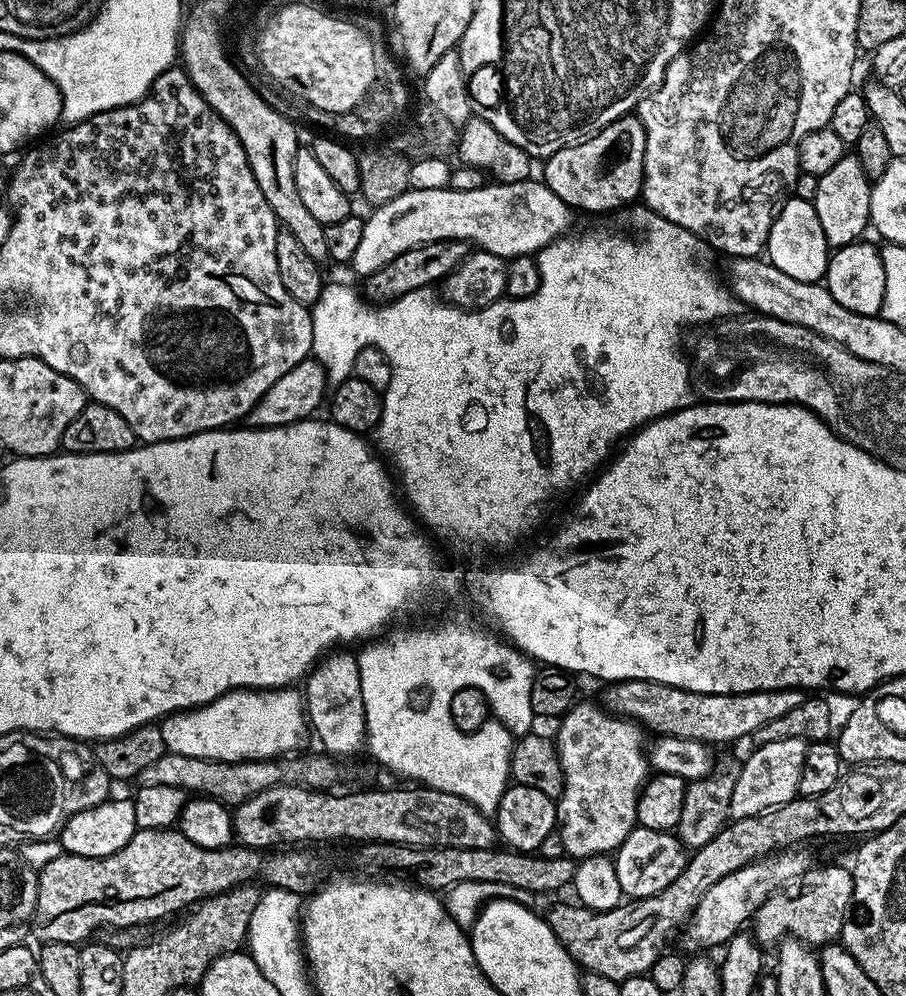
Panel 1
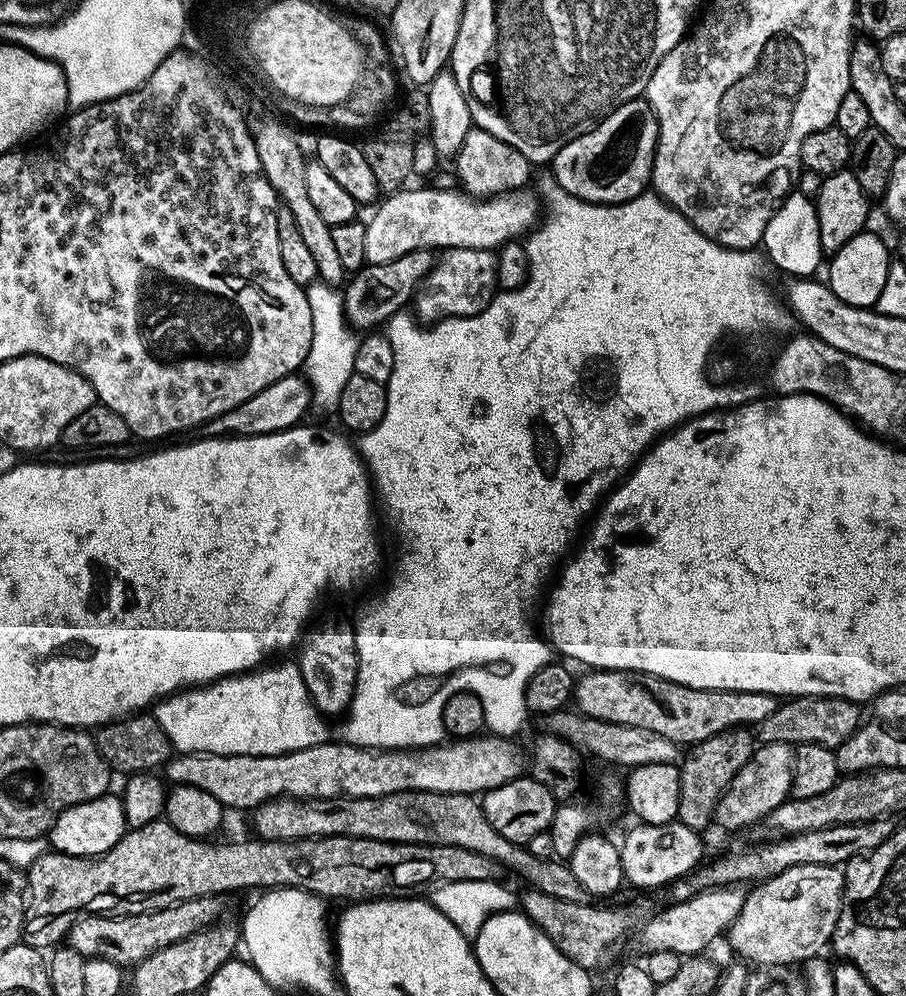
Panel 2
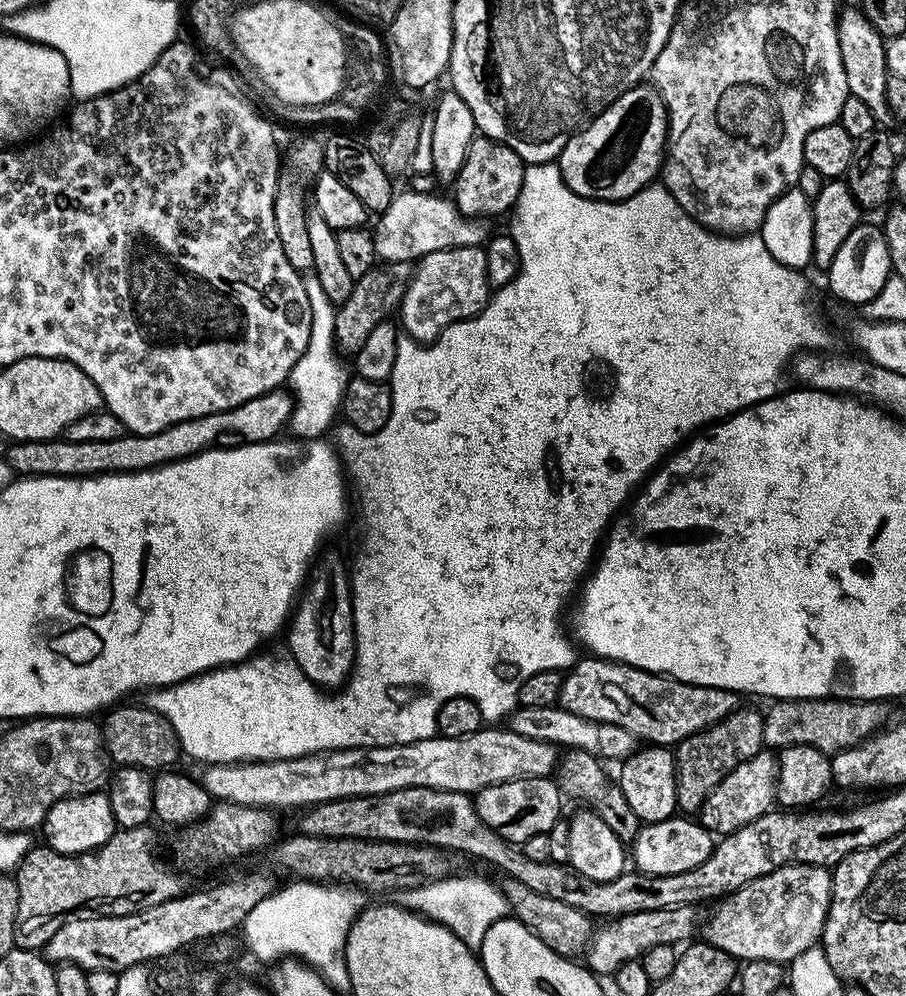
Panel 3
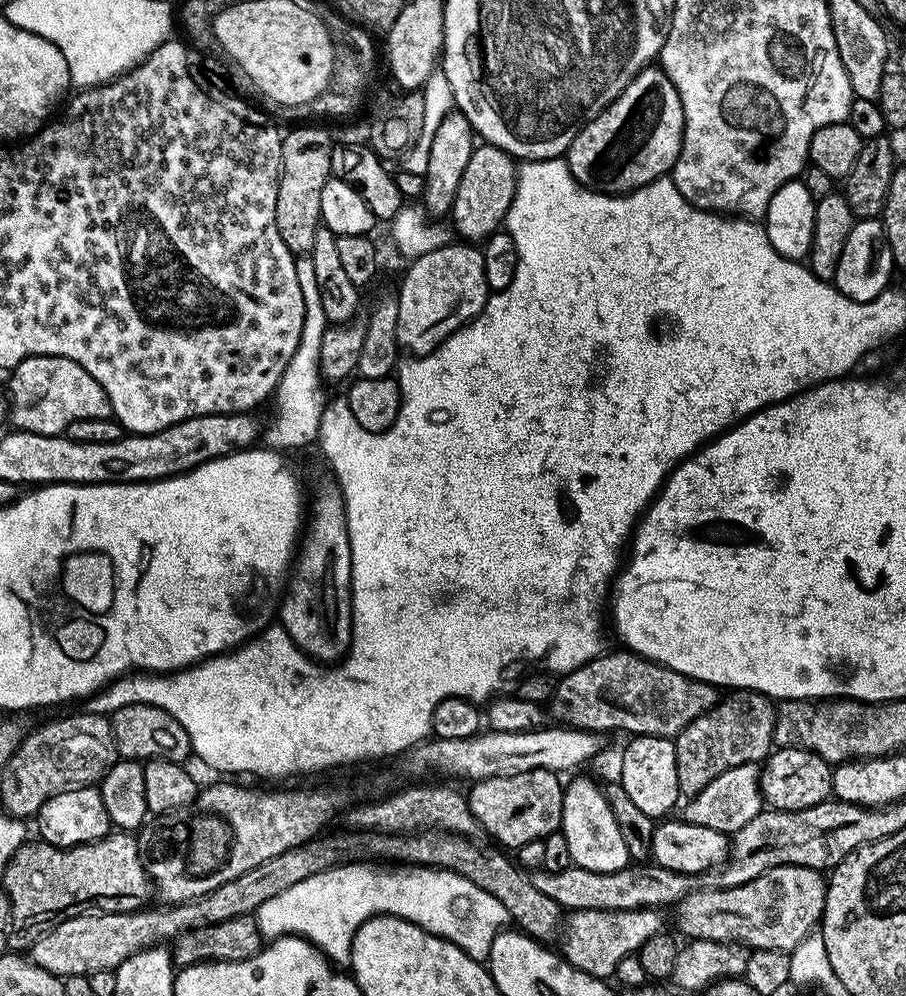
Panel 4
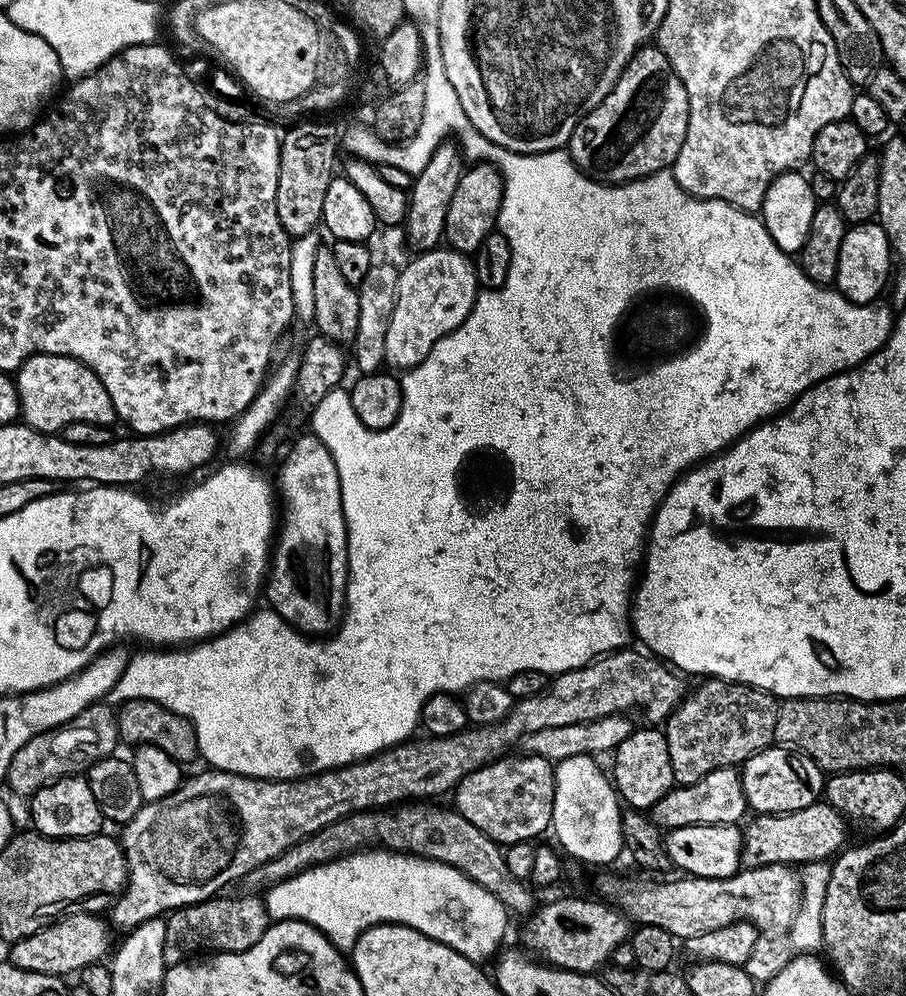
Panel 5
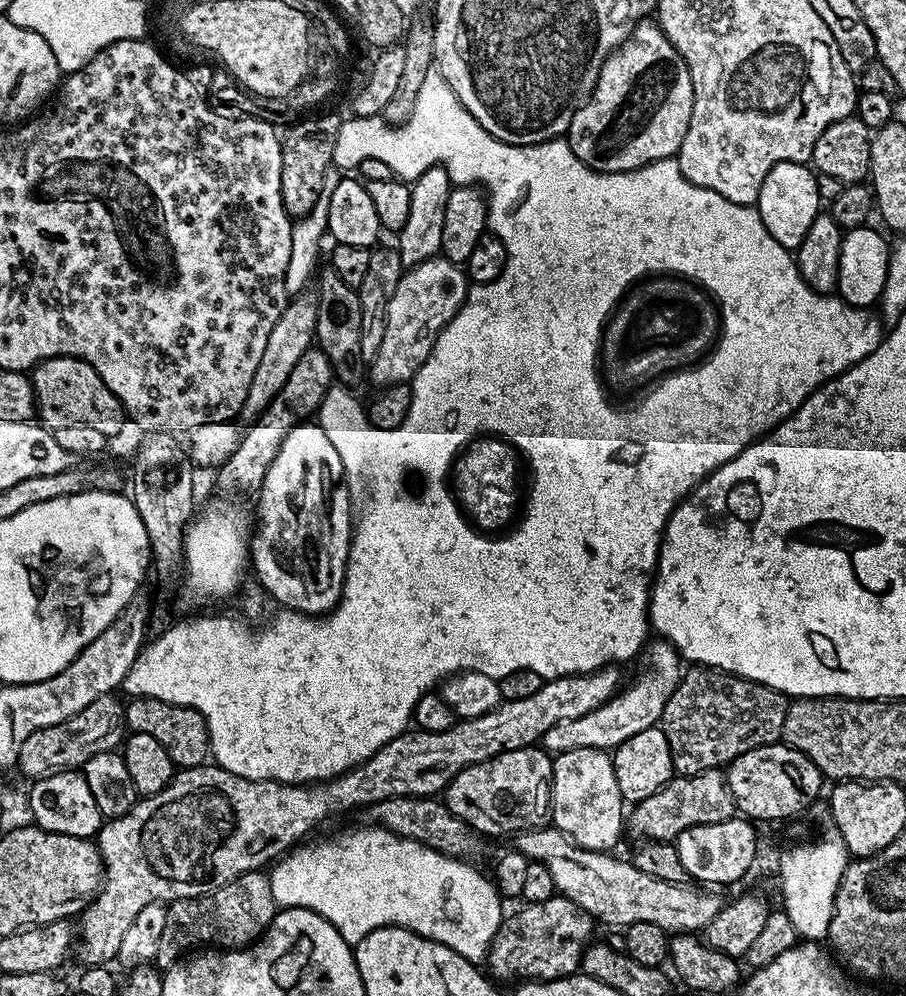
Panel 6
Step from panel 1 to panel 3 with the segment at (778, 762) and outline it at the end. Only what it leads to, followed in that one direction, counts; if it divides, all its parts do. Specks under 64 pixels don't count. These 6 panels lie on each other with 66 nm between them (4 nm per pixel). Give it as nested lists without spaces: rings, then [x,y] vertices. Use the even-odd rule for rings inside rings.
[[[761,750],[754,758],[742,762],[733,772],[726,774],[718,786],[704,799],[704,805],[698,813],[698,823],[717,837],[728,836],[742,830],[754,818],[773,811],[776,799],[776,781],[778,779],[778,760],[771,751]]]

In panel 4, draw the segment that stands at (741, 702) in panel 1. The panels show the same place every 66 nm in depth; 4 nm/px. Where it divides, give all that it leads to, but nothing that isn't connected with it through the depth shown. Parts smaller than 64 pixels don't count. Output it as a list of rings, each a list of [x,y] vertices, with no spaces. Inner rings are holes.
[[[605,651],[572,672],[563,673],[550,701],[550,716],[565,728],[605,734],[617,728],[632,736],[674,738],[687,724],[706,714],[722,698],[717,685],[691,680],[634,652]]]

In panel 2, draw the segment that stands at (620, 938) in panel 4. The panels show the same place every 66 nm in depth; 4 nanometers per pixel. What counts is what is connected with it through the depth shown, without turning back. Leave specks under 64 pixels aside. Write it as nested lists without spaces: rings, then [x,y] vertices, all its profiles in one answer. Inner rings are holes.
[[[729,886],[727,888],[710,888],[707,892],[699,892],[689,900],[669,903],[669,908],[664,909],[658,916],[649,915],[641,923],[638,929],[640,936],[641,953],[647,954],[658,950],[670,950],[678,954],[681,958],[701,955],[716,939],[723,937],[727,933],[729,926],[738,918],[738,914],[744,905],[745,889],[740,886]]]

